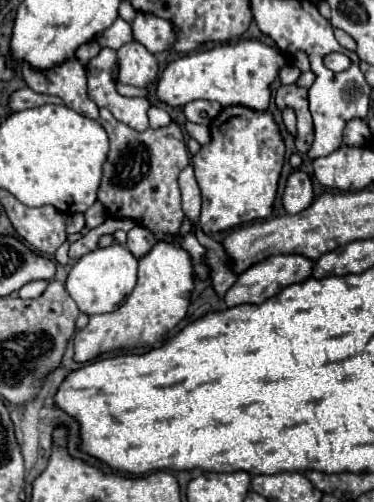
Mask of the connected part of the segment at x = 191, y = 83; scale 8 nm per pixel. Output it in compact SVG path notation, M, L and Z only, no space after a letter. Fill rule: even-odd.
M256 39L239 40L236 43L223 43L201 53L191 53L171 61L157 81L157 99L171 107L183 107L197 99L217 101L223 107L245 105L255 111L265 111L269 107L269 85L277 71L289 59L283 51L267 47Z

